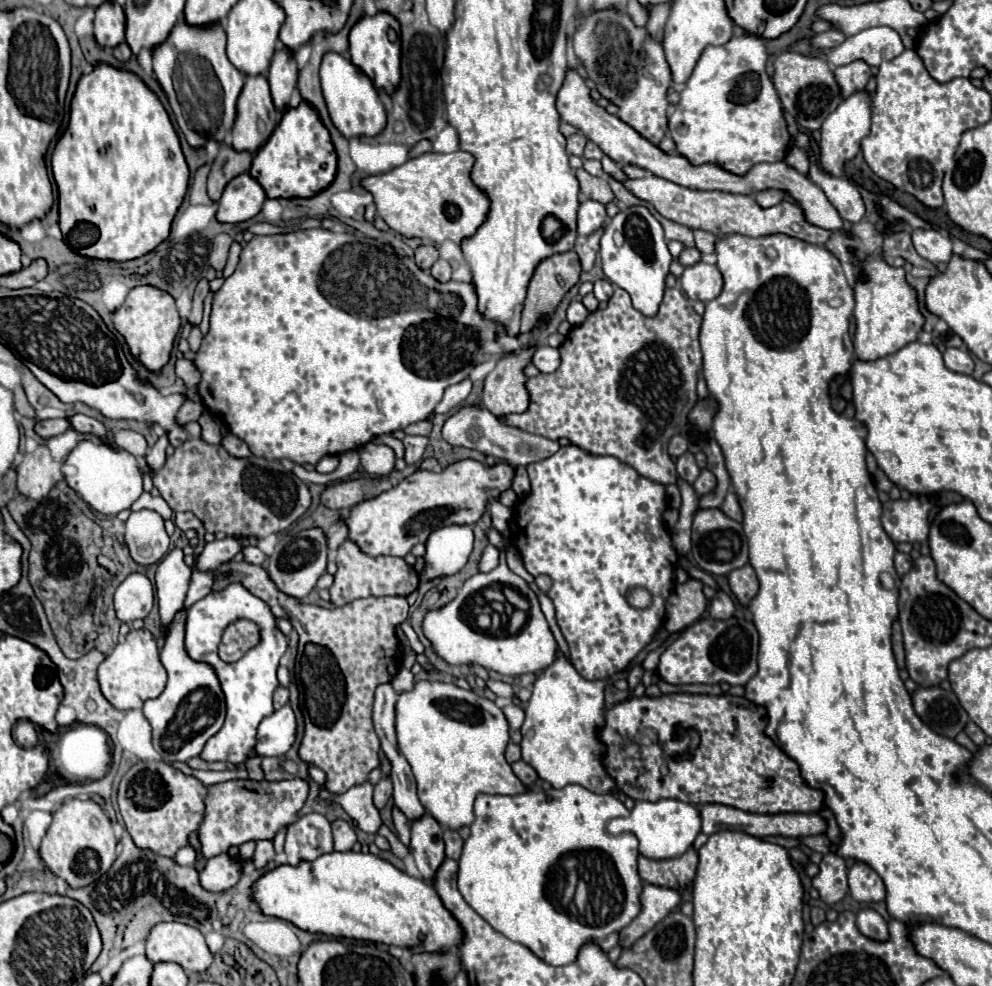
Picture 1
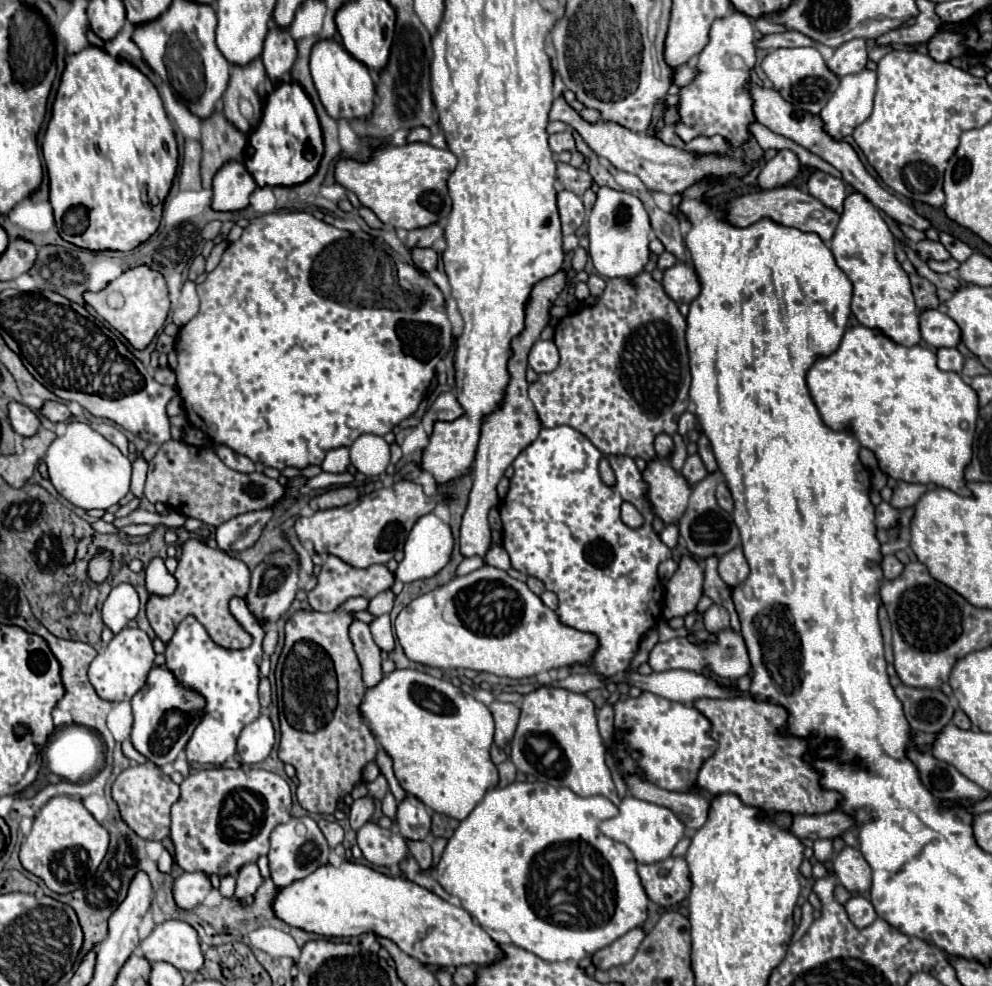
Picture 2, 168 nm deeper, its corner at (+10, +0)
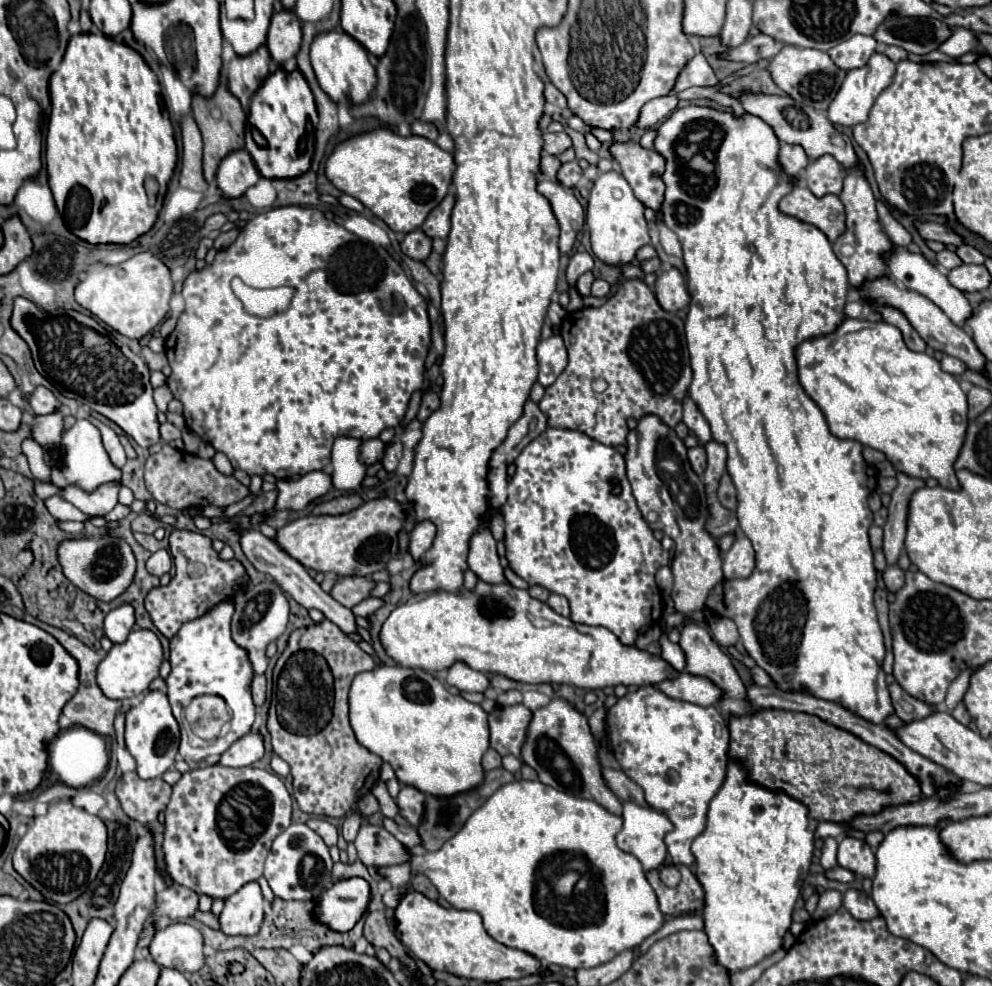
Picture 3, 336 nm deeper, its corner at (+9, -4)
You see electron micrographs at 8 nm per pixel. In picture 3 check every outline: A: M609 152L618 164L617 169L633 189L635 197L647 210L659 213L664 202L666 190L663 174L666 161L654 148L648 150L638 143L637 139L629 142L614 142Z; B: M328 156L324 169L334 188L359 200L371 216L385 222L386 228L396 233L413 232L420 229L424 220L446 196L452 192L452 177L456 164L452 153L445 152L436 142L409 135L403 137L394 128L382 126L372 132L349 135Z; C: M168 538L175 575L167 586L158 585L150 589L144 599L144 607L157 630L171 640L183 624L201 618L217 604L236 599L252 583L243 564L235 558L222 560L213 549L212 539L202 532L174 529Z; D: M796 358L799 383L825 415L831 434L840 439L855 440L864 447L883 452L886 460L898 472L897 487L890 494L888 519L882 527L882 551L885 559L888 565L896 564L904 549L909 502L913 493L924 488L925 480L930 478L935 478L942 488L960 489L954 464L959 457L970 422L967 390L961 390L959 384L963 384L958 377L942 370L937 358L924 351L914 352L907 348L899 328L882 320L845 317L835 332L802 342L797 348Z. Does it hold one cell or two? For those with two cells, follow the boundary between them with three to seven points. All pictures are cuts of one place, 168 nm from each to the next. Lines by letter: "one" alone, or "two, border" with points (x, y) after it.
A: one
B: one
C: one
D: two, border (898, 472), (901, 471), (924, 481)

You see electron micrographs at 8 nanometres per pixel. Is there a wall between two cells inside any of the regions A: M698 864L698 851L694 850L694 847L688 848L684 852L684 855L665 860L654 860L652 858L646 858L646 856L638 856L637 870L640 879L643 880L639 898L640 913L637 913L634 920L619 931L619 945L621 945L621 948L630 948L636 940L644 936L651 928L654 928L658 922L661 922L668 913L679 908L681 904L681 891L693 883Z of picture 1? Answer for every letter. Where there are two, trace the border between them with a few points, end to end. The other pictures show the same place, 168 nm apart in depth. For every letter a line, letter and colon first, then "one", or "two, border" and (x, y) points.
A: two, border (643, 883), (653, 883), (681, 890)

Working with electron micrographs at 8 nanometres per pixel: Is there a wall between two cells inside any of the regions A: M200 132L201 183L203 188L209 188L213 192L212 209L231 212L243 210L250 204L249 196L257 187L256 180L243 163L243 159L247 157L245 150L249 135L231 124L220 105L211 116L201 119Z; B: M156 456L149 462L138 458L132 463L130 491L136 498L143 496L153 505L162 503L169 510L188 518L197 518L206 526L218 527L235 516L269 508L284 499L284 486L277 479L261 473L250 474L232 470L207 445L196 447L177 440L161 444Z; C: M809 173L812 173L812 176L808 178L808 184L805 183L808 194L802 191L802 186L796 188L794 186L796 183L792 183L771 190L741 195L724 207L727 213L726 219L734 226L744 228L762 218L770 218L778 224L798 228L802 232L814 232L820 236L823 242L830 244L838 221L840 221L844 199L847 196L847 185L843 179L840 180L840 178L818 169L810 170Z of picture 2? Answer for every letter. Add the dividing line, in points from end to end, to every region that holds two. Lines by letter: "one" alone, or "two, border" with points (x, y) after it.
A: two, border (242, 161), (235, 159), (228, 161), (213, 176), (211, 189)
B: two, border (148, 462), (145, 479), (143, 495)
C: two, border (808, 193), (829, 207), (832, 207), (839, 214)

